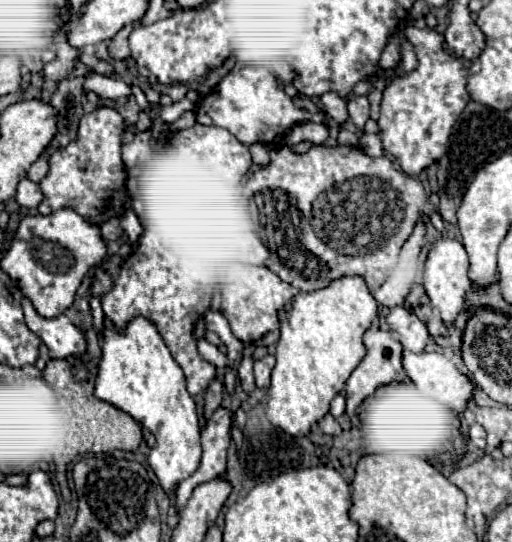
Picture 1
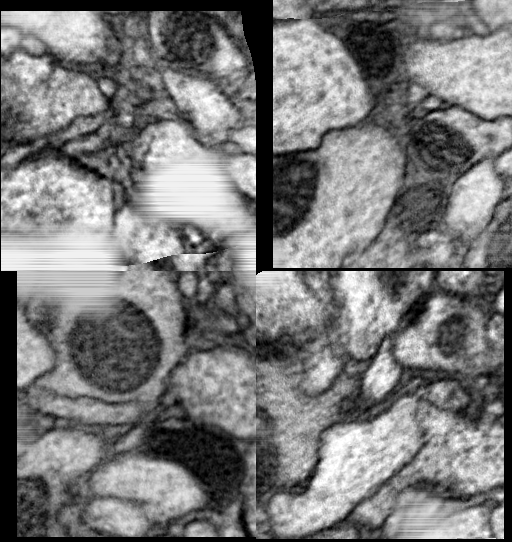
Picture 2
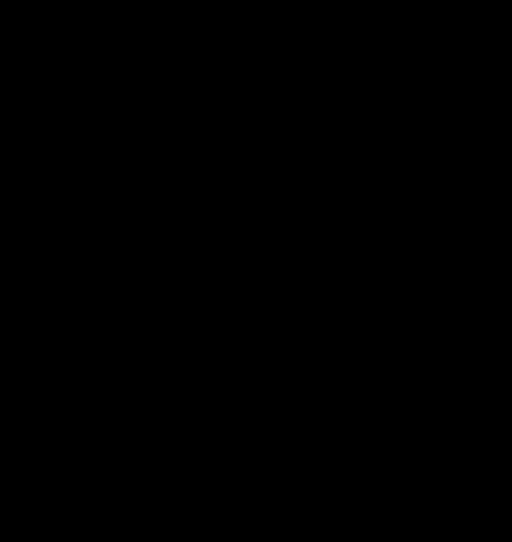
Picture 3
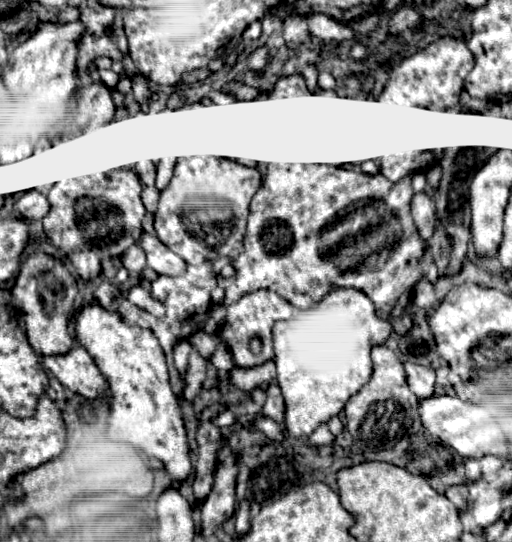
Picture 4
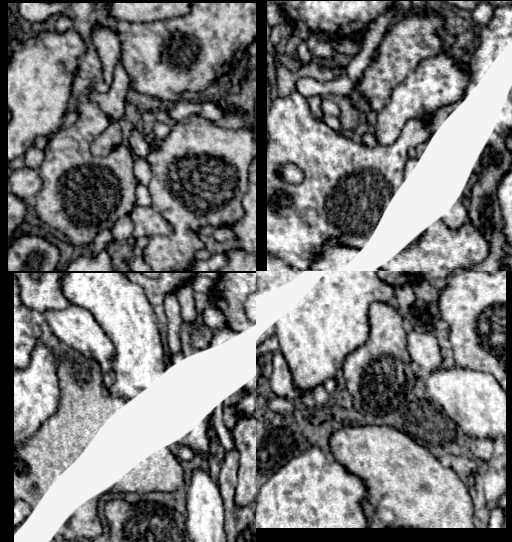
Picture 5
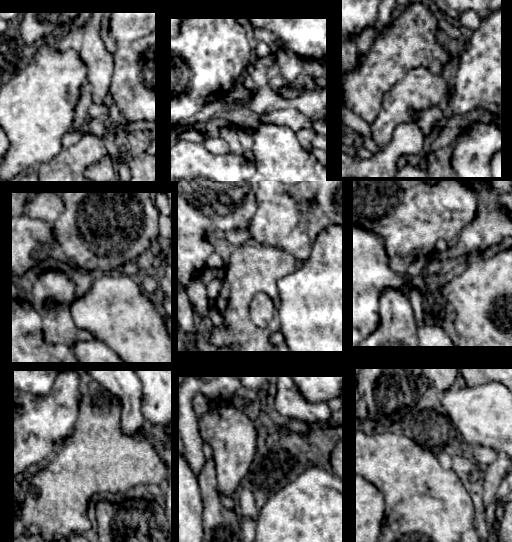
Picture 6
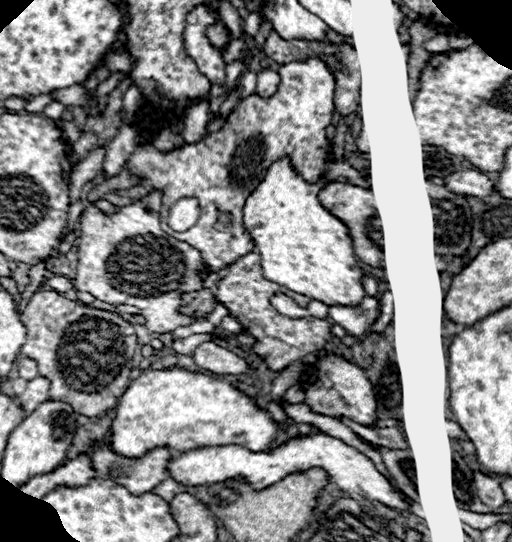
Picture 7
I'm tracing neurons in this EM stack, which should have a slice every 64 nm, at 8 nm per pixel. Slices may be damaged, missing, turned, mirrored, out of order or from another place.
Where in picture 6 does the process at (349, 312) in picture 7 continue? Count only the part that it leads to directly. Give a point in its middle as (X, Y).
(288, 403)

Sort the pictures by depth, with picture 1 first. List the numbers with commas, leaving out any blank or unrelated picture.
1, 2, 4, 5, 6, 7

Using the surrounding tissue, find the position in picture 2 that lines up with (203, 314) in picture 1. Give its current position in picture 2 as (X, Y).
(432, 496)

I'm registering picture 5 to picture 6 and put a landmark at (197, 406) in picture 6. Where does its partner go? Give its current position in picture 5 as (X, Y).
(221, 411)

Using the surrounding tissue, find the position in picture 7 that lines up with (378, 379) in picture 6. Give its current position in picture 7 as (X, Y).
(378, 244)

